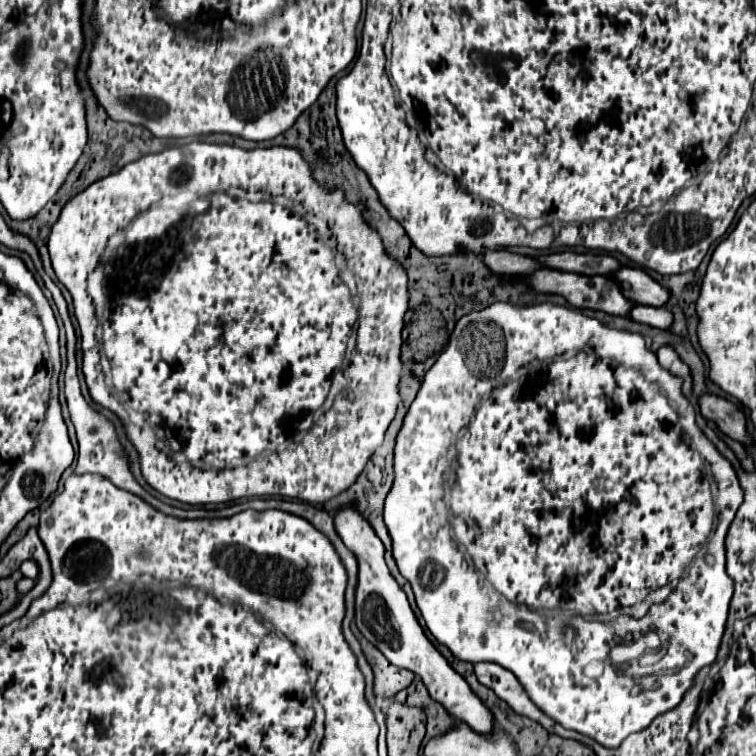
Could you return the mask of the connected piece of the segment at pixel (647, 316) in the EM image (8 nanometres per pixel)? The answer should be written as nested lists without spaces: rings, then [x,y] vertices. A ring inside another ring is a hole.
[[[635,304],[627,316],[629,316],[631,320],[635,320],[635,322],[649,324],[649,326],[661,328],[661,330],[667,330],[667,328],[671,326],[671,312],[667,312],[665,308]]]

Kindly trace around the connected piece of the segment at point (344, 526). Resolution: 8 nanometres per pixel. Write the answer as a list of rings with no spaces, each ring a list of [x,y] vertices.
[[[341,506],[335,512],[333,522],[343,544],[355,554],[359,562],[359,582],[357,582],[357,596],[355,596],[355,624],[359,632],[373,646],[377,646],[391,664],[419,674],[429,690],[429,696],[435,702],[439,702],[455,720],[467,724],[473,732],[479,732],[483,736],[493,734],[495,720],[491,710],[481,704],[481,700],[471,692],[465,680],[447,664],[447,660],[435,650],[435,646],[423,634],[423,628],[419,626],[407,602],[405,592],[389,574],[389,568],[383,560],[385,548],[377,538],[377,534],[373,532],[373,528],[367,524],[367,520],[363,520],[363,516],[355,508]]]

